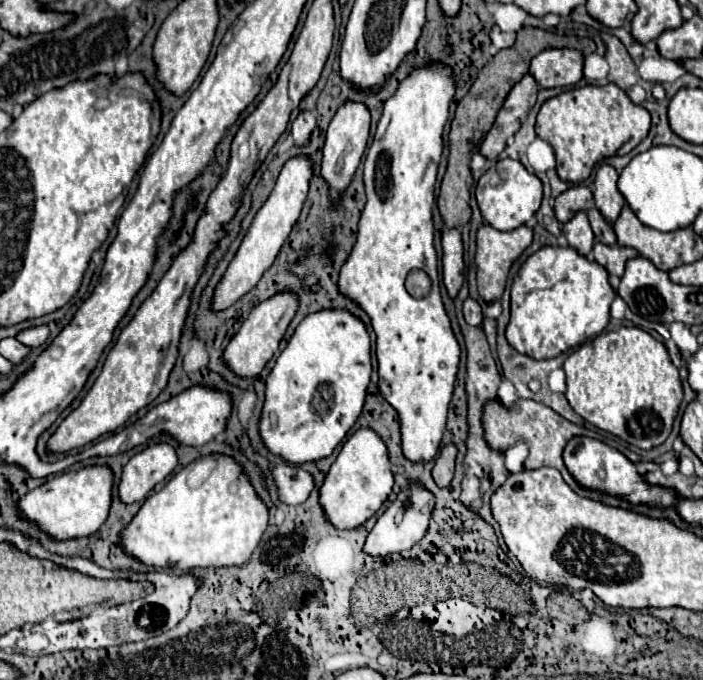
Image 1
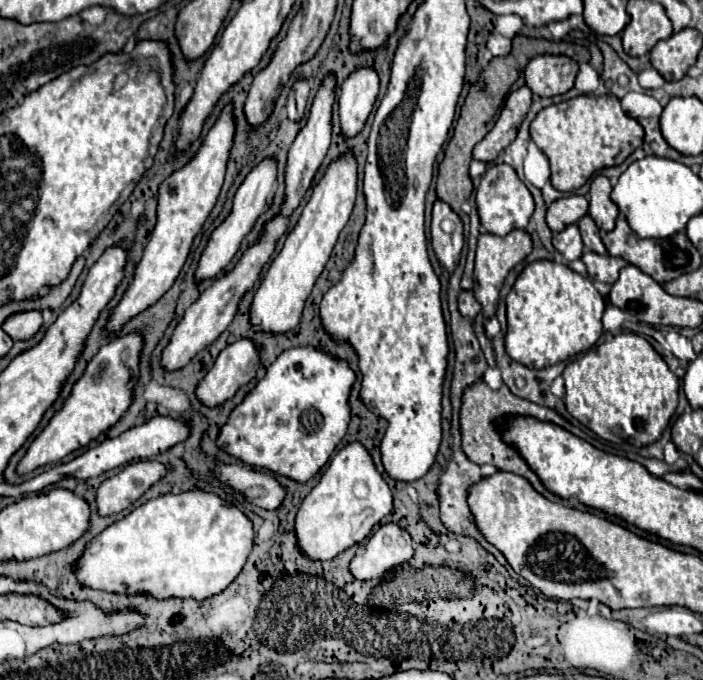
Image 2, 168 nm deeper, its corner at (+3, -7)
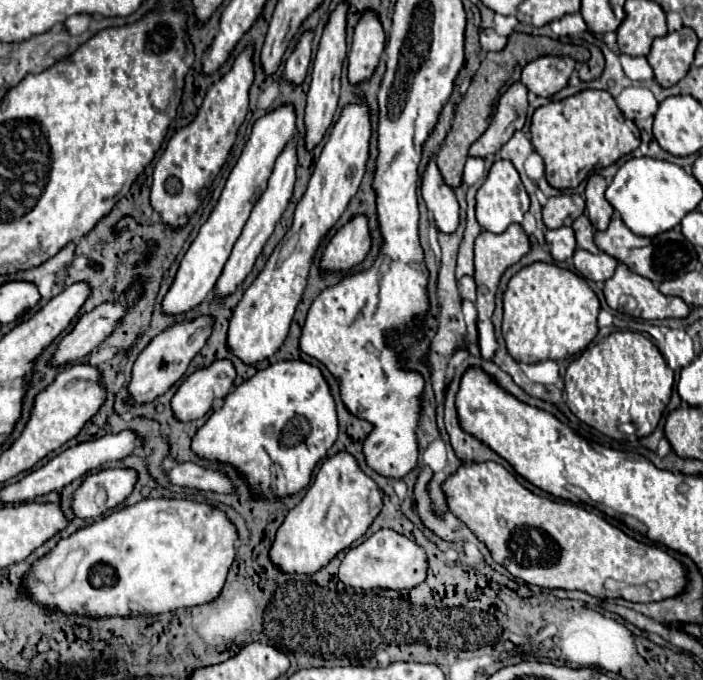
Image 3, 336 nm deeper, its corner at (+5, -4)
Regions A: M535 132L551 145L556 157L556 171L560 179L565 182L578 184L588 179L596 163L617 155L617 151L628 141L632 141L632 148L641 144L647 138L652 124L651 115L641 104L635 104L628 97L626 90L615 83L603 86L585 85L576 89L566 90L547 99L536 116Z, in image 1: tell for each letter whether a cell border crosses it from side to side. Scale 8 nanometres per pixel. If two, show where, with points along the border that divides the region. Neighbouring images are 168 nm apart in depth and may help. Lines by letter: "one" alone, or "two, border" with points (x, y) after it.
A: one

